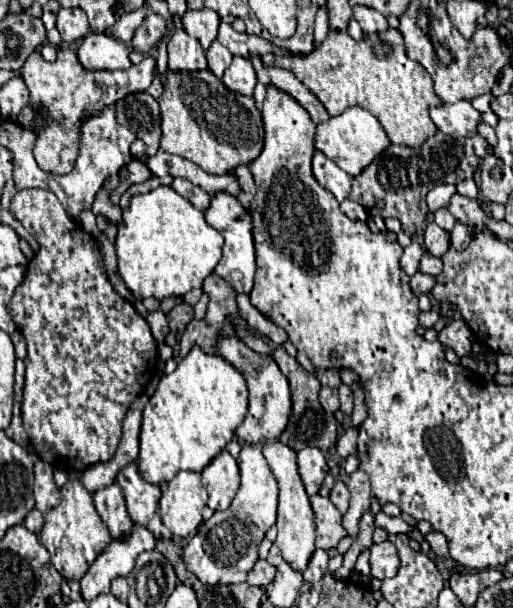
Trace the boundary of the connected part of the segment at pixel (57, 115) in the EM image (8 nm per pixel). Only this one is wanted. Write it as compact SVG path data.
M61 48L55 62L43 60L39 52L33 52L25 66L21 68L21 76L31 92L31 104L41 108L43 114L51 118L51 124L47 128L35 128L37 130L37 142L35 142L35 160L41 170L49 174L67 174L73 170L77 152L79 152L79 124L85 116L101 112L105 106L115 104L117 100L125 98L133 92L145 92L155 76L157 62L153 56L145 56L139 64L129 66L129 70L85 70L77 54L73 50Z

